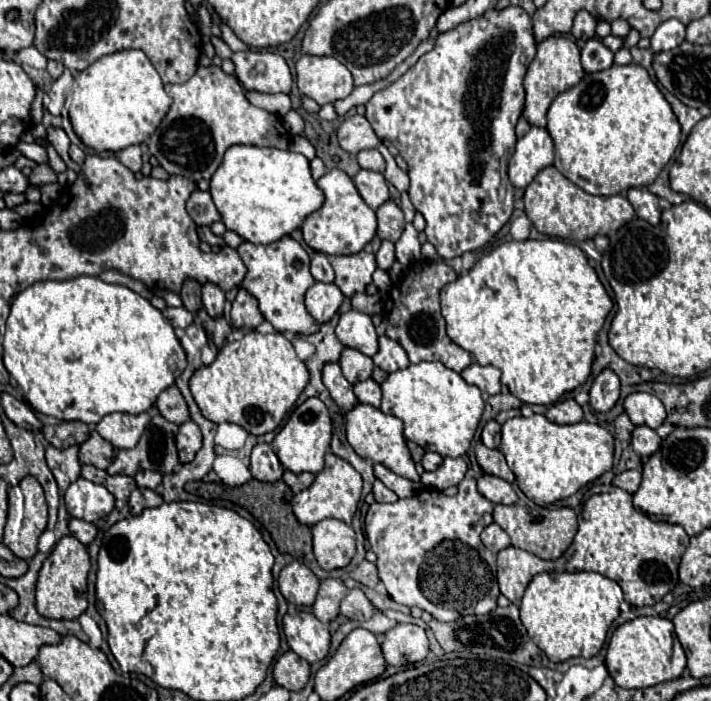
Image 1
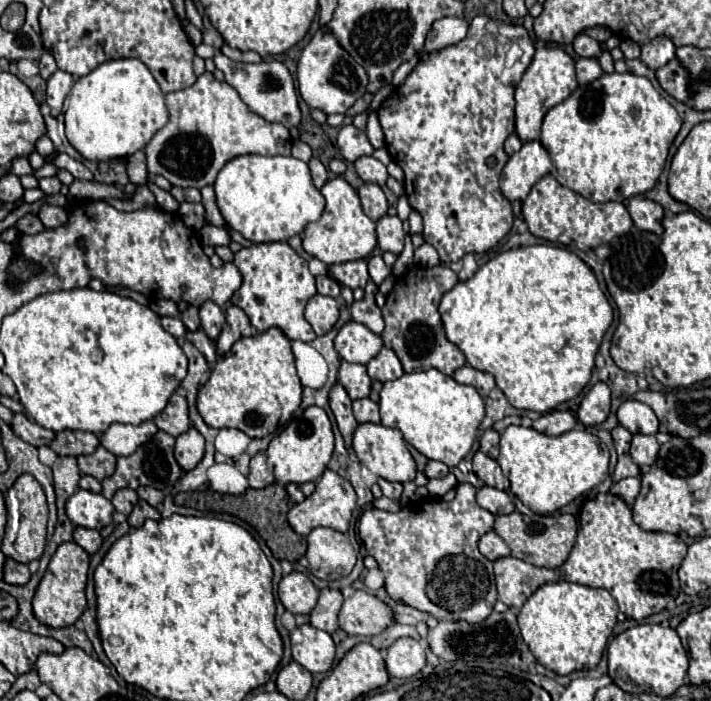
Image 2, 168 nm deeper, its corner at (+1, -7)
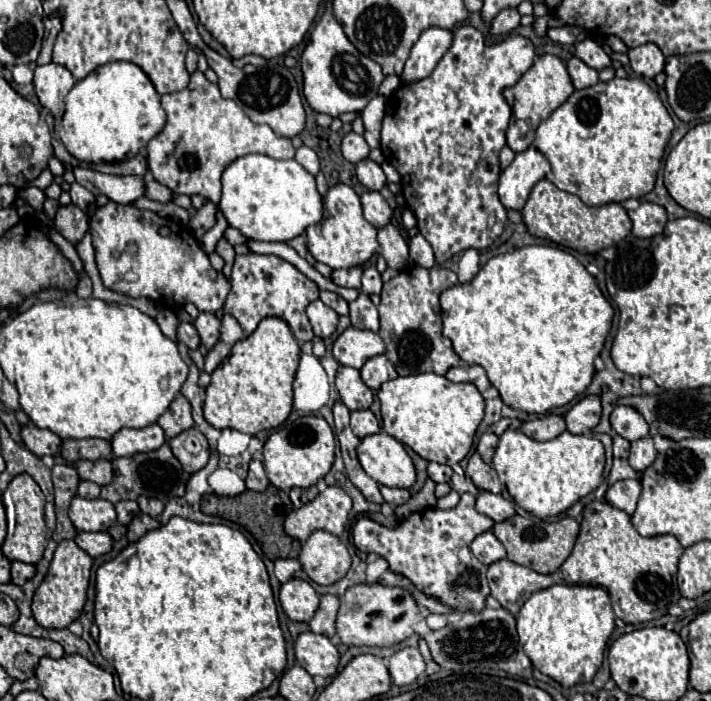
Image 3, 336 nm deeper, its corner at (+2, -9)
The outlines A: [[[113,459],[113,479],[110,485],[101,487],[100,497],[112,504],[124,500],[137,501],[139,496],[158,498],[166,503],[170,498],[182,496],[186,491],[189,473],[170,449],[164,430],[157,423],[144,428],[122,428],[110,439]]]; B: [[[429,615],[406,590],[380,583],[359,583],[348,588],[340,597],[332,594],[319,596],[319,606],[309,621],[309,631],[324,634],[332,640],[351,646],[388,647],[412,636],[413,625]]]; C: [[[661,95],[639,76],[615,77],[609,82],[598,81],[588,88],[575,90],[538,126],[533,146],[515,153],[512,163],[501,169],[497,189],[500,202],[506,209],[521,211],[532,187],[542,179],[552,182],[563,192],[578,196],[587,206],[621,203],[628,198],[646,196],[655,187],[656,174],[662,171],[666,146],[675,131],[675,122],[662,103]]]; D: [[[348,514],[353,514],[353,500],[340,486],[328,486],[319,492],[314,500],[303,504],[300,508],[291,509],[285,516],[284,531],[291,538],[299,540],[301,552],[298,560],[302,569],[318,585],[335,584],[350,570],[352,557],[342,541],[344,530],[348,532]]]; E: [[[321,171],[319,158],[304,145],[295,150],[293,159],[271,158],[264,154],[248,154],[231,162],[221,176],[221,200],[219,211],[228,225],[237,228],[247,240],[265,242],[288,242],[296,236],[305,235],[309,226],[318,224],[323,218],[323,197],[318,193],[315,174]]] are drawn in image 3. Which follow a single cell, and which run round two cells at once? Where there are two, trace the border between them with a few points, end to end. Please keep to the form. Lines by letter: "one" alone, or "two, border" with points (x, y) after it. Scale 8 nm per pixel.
A: two, border (167, 441), (155, 449), (139, 451), (129, 456), (113, 457)
B: two, border (339, 597), (335, 620), (337, 637)
C: two, border (533, 146), (549, 163), (550, 170), (545, 178)
D: two, border (341, 537), (326, 529), (316, 529), (301, 543)
E: two, border (293, 159), (304, 166), (314, 175)

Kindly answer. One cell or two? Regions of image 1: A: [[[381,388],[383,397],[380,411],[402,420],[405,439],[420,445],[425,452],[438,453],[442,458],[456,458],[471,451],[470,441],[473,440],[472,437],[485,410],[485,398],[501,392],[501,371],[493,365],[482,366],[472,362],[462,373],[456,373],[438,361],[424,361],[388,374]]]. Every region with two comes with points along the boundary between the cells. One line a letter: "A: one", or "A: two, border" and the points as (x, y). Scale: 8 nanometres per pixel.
A: two, border (460, 373), (467, 382), (473, 384), (485, 397)

